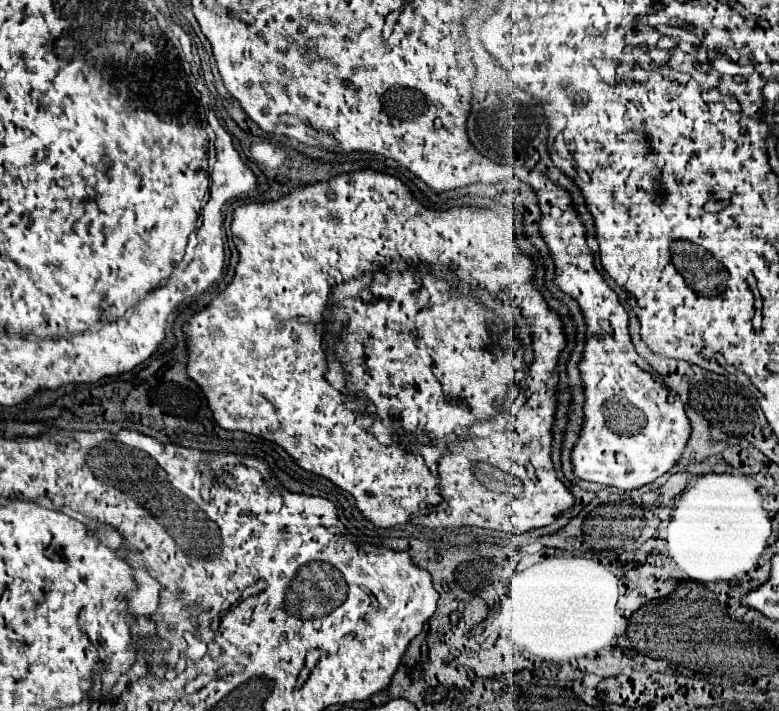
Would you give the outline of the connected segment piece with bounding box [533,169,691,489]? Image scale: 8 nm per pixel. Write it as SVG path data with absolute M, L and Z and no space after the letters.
M533 169L533 191L539 199L541 209L541 221L539 221L539 233L549 247L551 259L555 263L555 287L561 289L565 295L577 301L577 305L583 311L583 319L587 325L585 333L585 347L583 357L579 361L579 373L583 383L583 427L579 431L577 443L571 449L571 463L573 473L579 479L611 485L619 489L637 489L641 485L647 485L655 481L659 475L667 473L673 463L681 457L685 443L691 433L689 419L685 415L683 403L679 401L677 393L673 393L669 387L663 385L661 377L653 371L653 367L643 361L631 343L629 331L627 331L627 313L621 307L617 293L603 281L601 273L593 265L593 255L589 247L585 245L585 229L577 213L571 209L571 199L565 189L553 185L541 171Z

